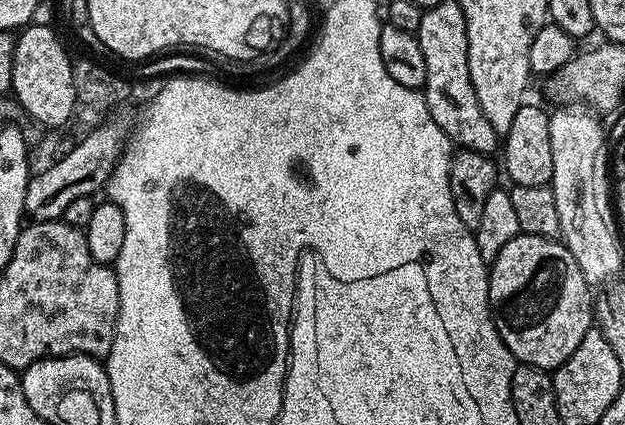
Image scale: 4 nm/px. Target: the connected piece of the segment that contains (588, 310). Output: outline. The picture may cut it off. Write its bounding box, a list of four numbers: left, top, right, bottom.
[488,232,595,371]

